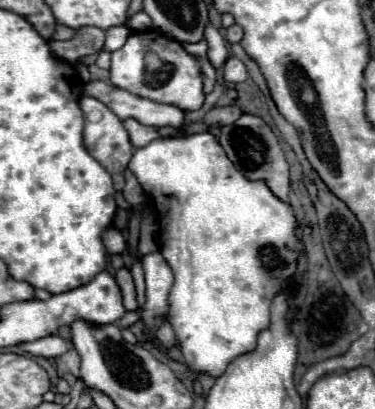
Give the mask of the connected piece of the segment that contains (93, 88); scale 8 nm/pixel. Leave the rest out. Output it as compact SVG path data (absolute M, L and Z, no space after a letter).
M89 81L85 85L85 93L105 103L119 119L133 117L143 125L151 127L175 127L181 129L185 123L185 111L175 105L161 105L149 99L137 97L129 91L109 87L103 81Z

